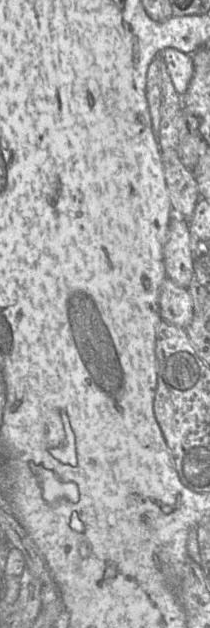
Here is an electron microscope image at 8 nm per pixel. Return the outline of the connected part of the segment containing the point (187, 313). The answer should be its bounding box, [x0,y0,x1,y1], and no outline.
[159,277,194,328]

